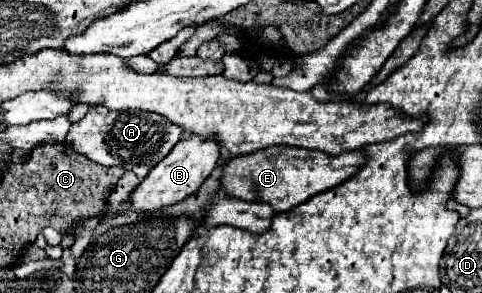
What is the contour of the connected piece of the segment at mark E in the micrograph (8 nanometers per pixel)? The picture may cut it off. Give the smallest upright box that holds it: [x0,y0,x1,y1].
[221,146,367,212]

